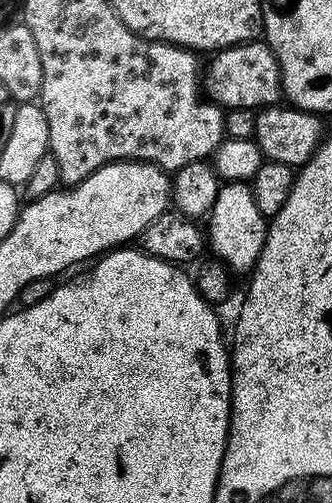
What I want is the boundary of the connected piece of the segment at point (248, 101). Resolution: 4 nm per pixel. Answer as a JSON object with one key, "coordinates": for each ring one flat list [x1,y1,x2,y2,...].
{"coordinates":[[266,41,243,42,218,51,211,63,206,63,201,86,210,101,222,106,224,111,249,108,260,111,264,106,274,106,283,98,283,81,279,61]]}

